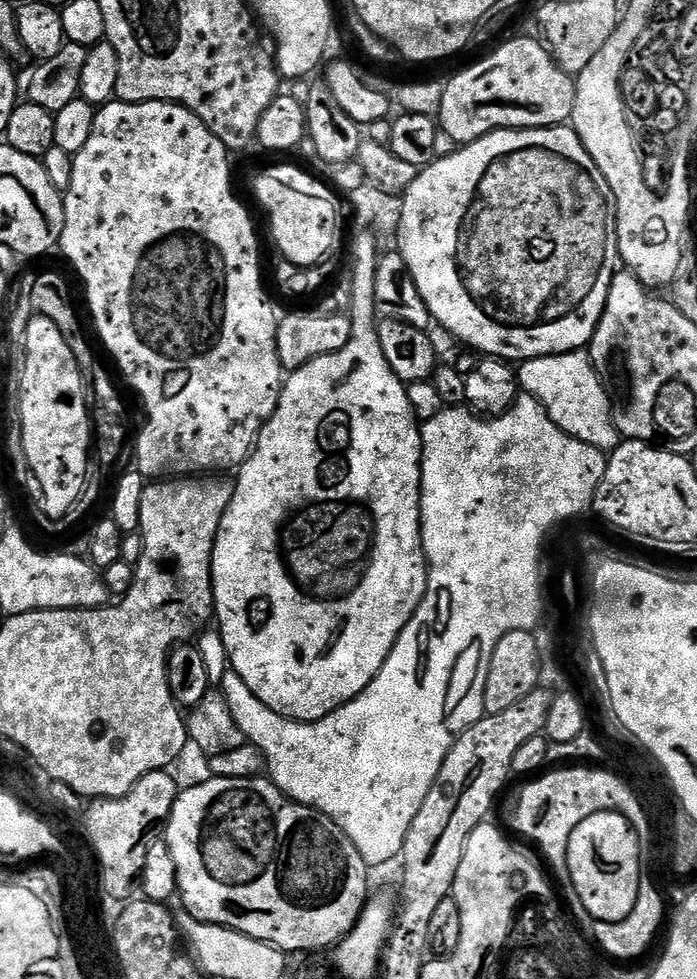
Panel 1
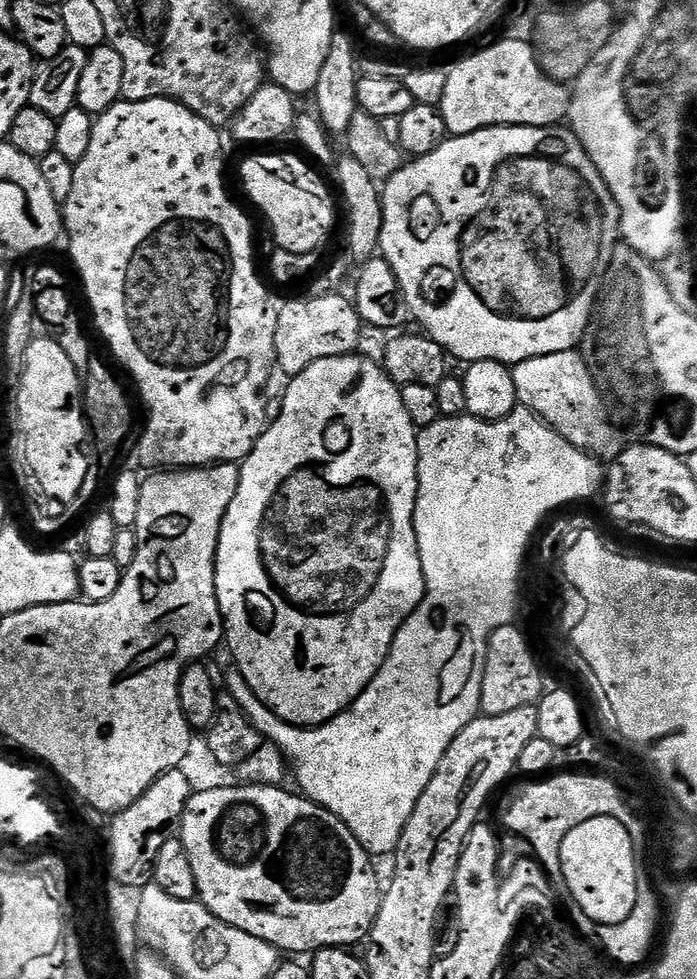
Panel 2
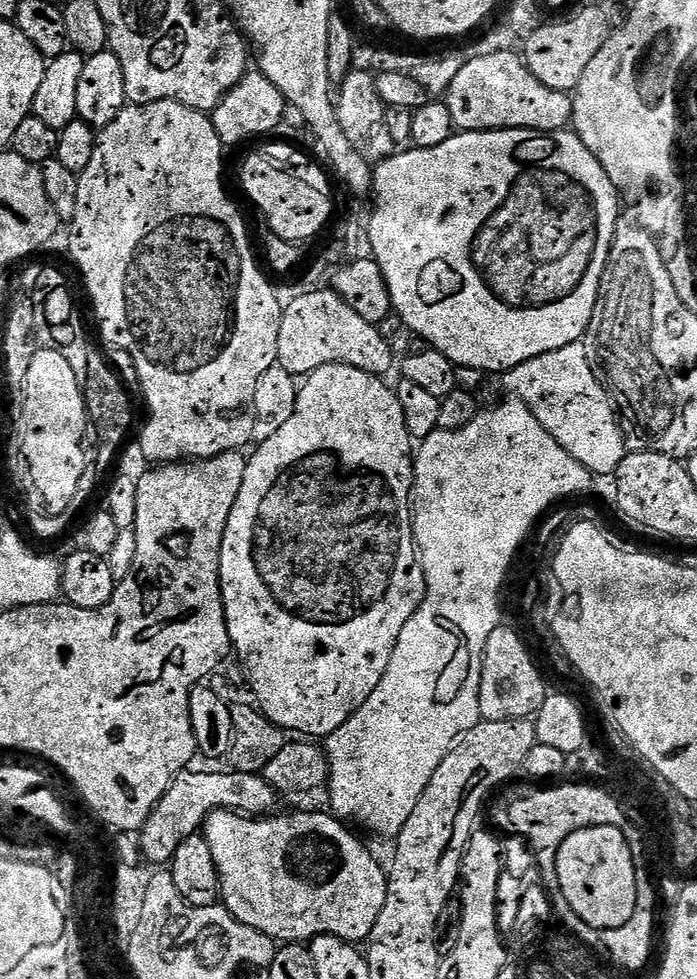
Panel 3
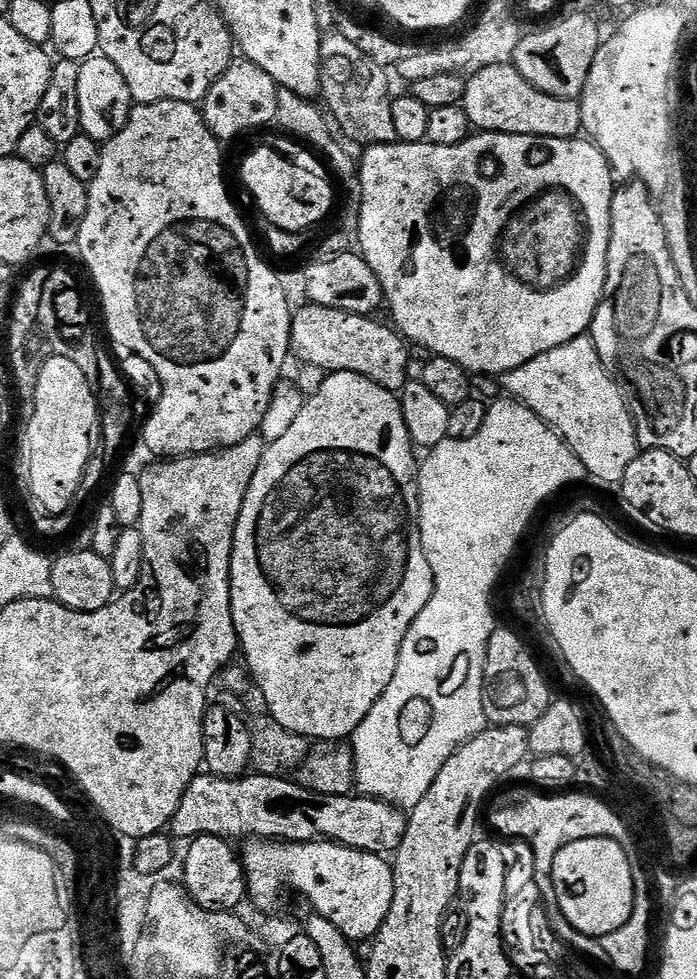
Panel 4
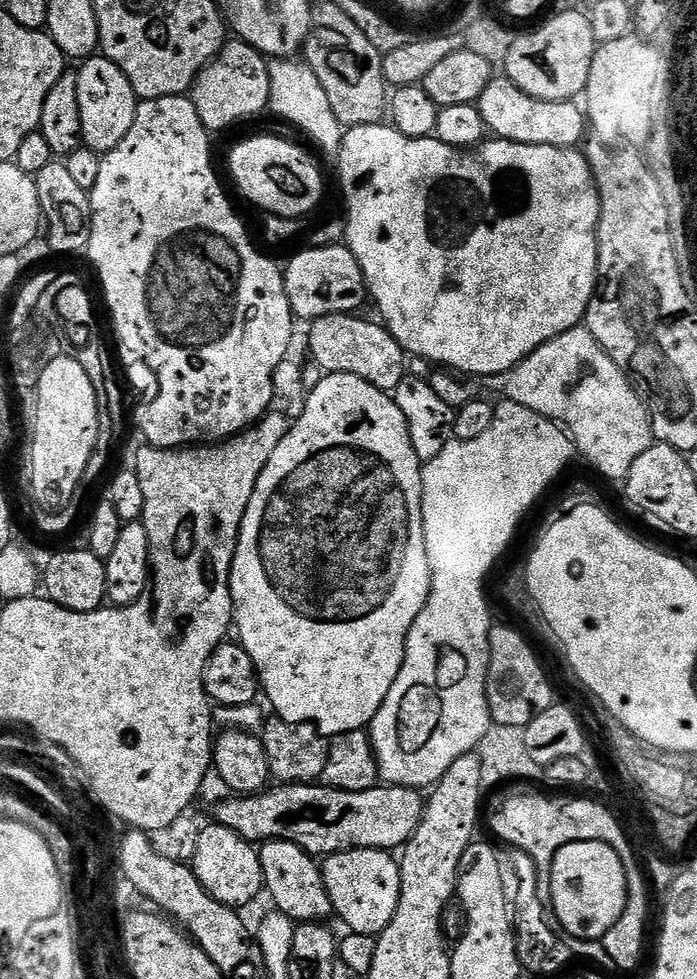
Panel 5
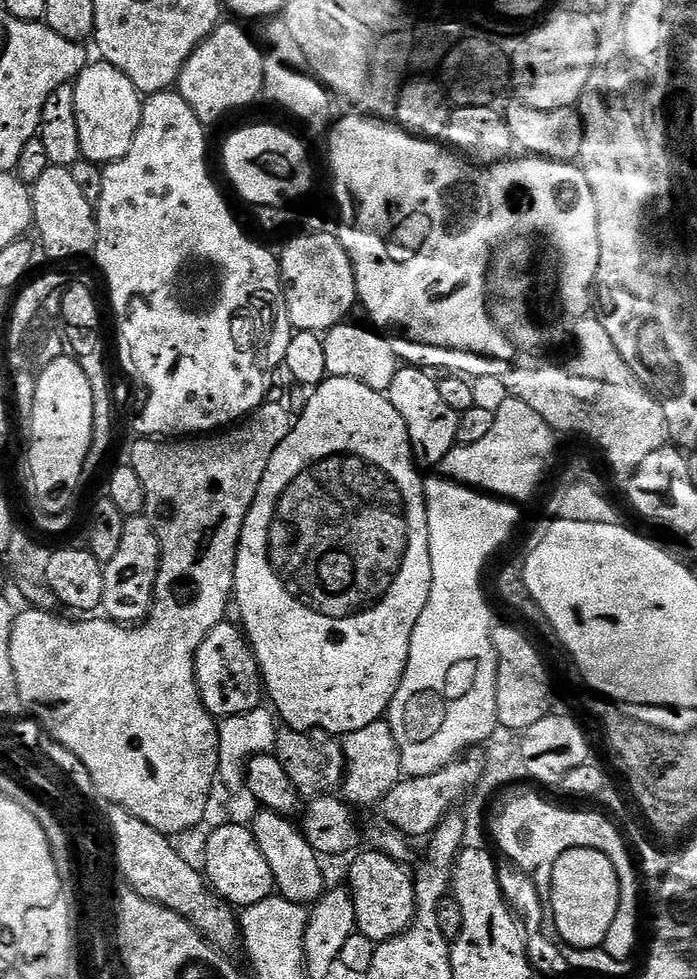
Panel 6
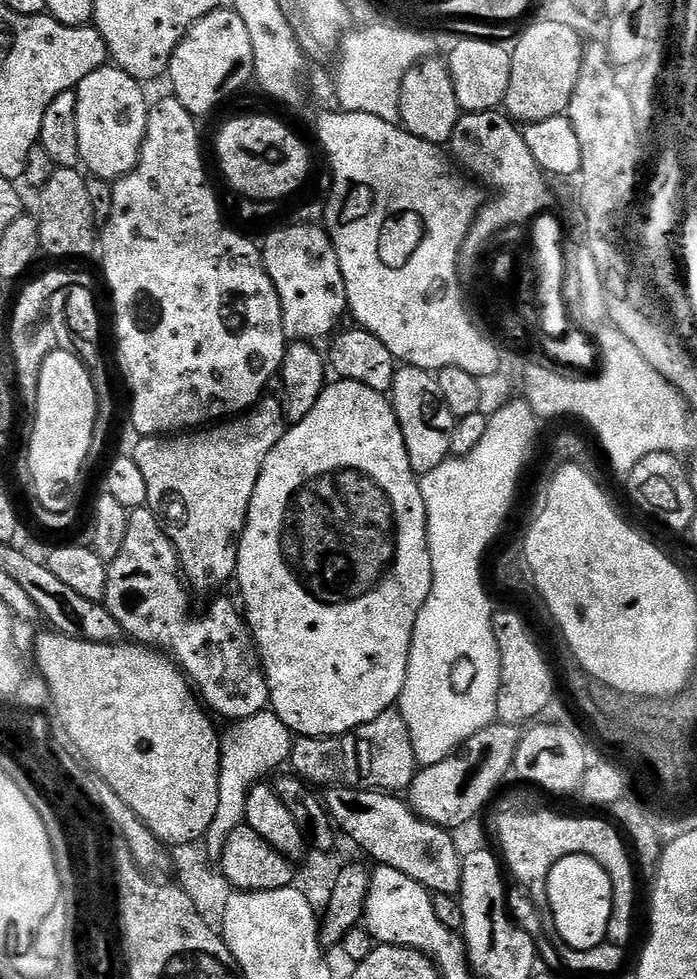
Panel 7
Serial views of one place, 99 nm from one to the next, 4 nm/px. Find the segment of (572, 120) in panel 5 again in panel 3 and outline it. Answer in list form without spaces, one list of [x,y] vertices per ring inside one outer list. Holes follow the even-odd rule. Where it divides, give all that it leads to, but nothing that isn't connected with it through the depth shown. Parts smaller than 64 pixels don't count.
[[[519,51],[473,55],[450,82],[446,103],[450,118],[462,132],[486,132],[501,128],[529,128],[535,132],[558,132],[572,123],[573,97],[550,90],[528,69]]]

